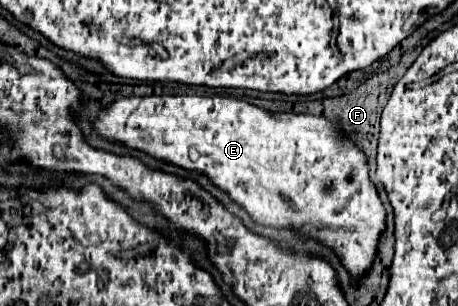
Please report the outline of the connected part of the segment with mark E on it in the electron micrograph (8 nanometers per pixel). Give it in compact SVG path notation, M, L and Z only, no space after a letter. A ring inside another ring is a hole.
M219 95L131 96L99 112L95 128L109 140L123 142L129 148L143 150L175 166L207 174L213 184L229 192L257 224L303 226L305 232L331 246L353 276L361 276L375 258L379 234L385 228L385 208L369 178L363 152L349 144L323 115L269 112L243 99Z

